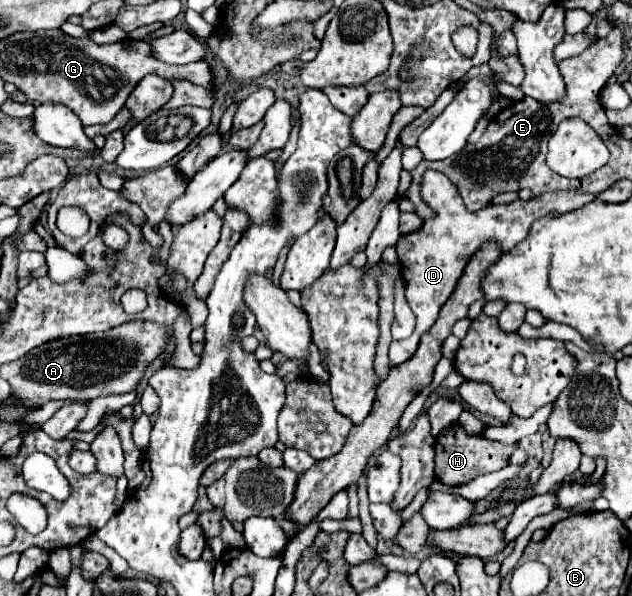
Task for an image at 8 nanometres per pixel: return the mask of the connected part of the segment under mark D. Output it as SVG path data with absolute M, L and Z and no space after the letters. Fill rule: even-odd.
M438 171L424 173L422 197L436 211L436 217L424 221L422 229L410 235L402 235L396 243L396 251L400 257L400 273L406 283L406 301L410 303L416 315L416 329L412 337L390 343L388 352L390 366L402 364L416 353L420 337L436 323L438 311L452 295L468 259L484 241L498 241L504 247L504 251L508 251L526 239L532 221L536 221L538 217L562 215L568 213L570 209L582 207L588 201L596 199L594 195L590 193L586 195L582 191L552 191L552 193L540 193L528 201L516 199L504 205L488 205L486 209L472 213L466 209L456 185L450 183L450 179L444 173Z

